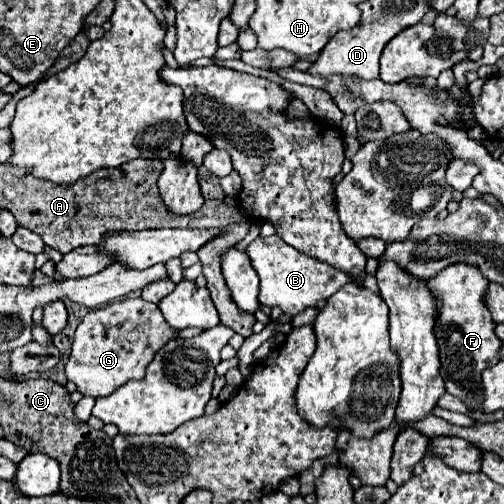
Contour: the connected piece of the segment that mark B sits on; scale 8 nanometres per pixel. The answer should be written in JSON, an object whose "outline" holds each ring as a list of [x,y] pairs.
{"outline":[[[260,236],[256,238],[248,248],[246,254],[252,260],[254,270],[260,276],[260,304],[268,308],[282,308],[282,312],[296,316],[298,312],[316,306],[320,300],[328,300],[336,290],[340,290],[350,278],[336,270],[334,266],[328,266],[328,262],[320,262],[316,258],[308,258],[300,254],[296,248],[288,246],[284,240],[274,236]]]}

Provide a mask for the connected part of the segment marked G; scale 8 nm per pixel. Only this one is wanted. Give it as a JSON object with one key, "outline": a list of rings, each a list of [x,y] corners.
{"outline":[[[124,298],[84,316],[74,334],[72,354],[66,364],[66,376],[84,396],[108,396],[128,380],[142,380],[146,366],[154,354],[170,340],[178,338],[178,330],[168,326],[160,308],[142,298]]]}

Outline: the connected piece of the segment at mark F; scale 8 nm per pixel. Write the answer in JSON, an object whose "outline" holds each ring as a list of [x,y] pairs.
{"outline":[[[448,266],[436,278],[428,280],[436,298],[442,302],[442,312],[436,324],[436,340],[440,346],[442,368],[446,392],[460,398],[468,410],[482,410],[482,392],[480,392],[480,372],[500,360],[502,340],[496,336],[496,322],[484,306],[484,288],[488,280],[474,266]]]}

